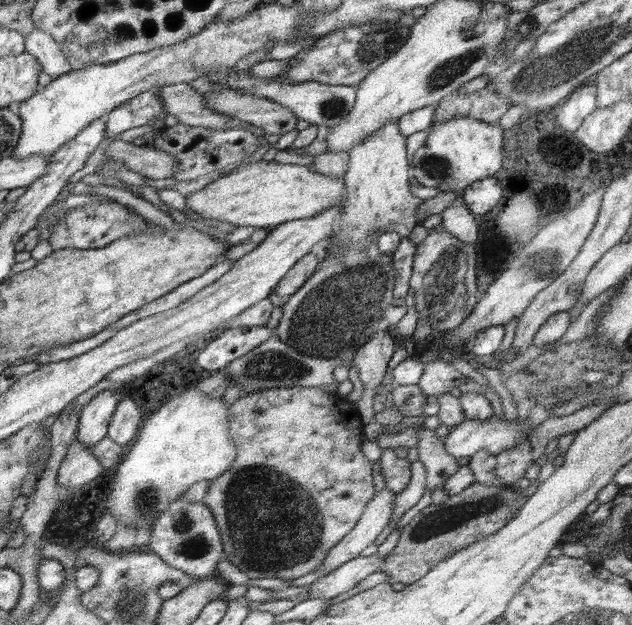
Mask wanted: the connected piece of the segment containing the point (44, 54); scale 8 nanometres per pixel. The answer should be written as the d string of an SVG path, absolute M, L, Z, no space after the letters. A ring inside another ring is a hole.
M36 27L24 37L26 52L40 61L41 69L49 75L65 74L72 71L72 65L67 59L60 45L43 29Z

